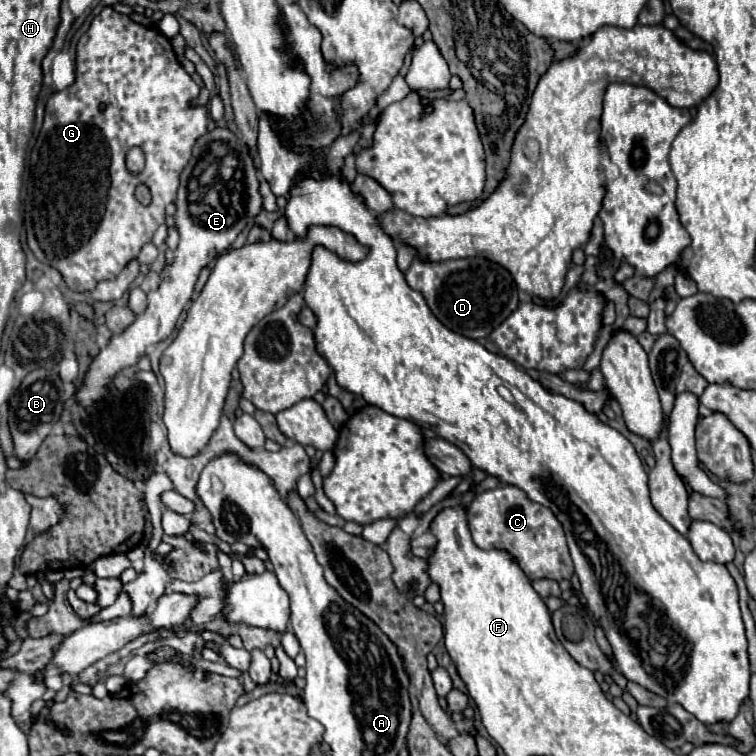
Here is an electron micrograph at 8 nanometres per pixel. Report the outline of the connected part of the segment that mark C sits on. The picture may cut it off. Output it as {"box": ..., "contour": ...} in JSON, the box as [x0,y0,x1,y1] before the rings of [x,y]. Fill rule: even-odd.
{"box":[467,484,573,580],"contour":[[[503,484],[475,496],[467,512],[467,524],[473,542],[481,550],[505,550],[513,556],[517,566],[529,580],[569,580],[573,576],[573,562],[565,542],[565,532],[555,514],[537,502],[529,502],[525,492],[517,486]]]}

